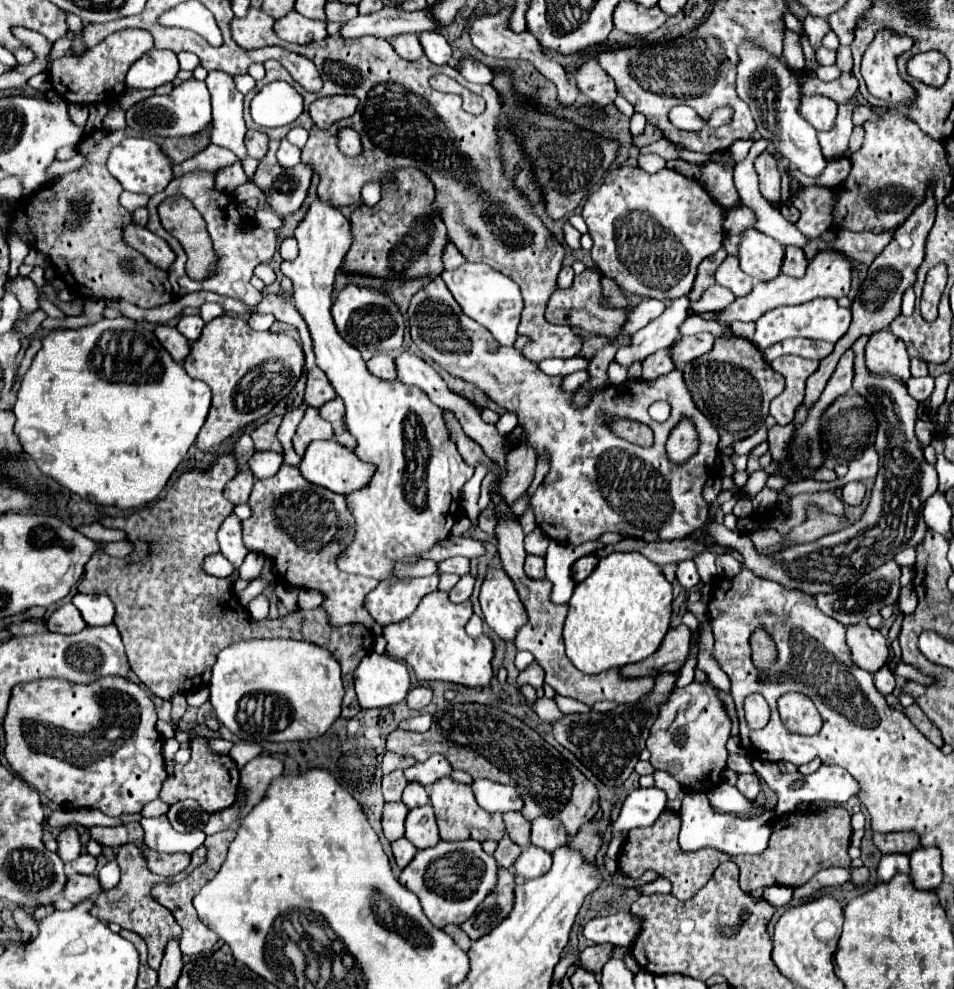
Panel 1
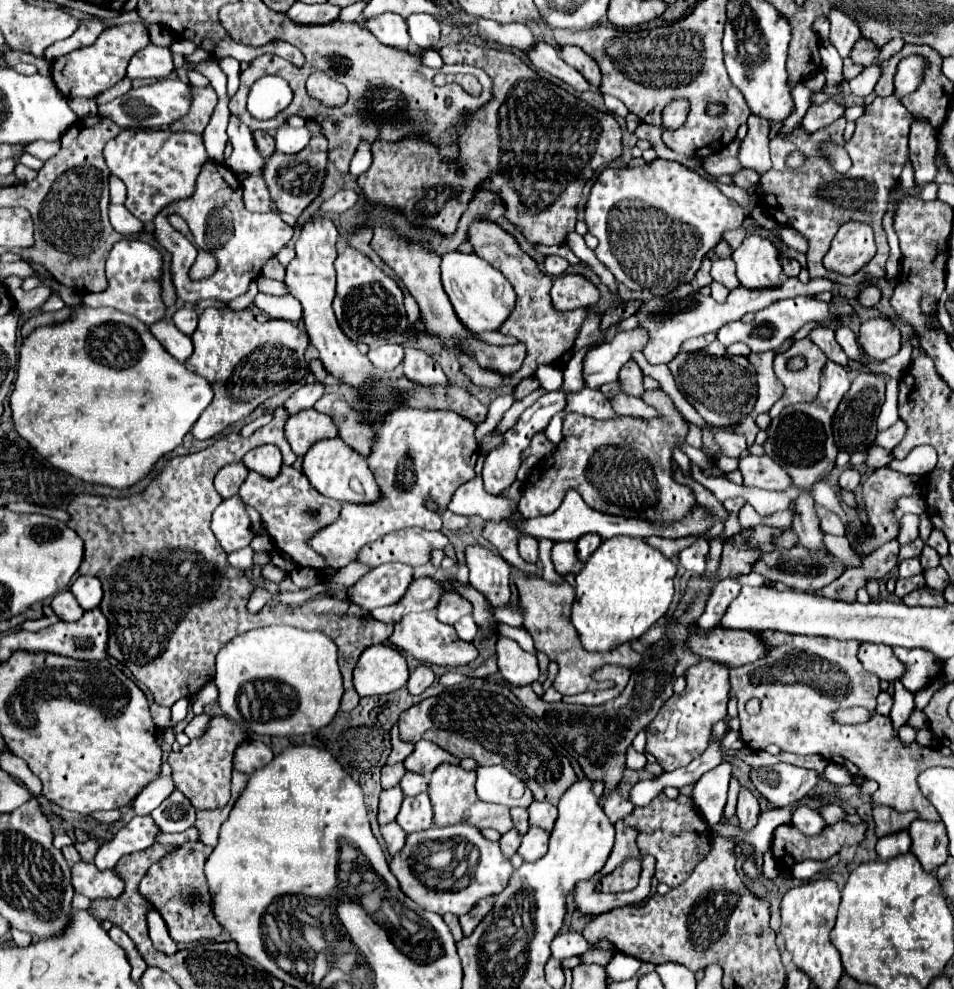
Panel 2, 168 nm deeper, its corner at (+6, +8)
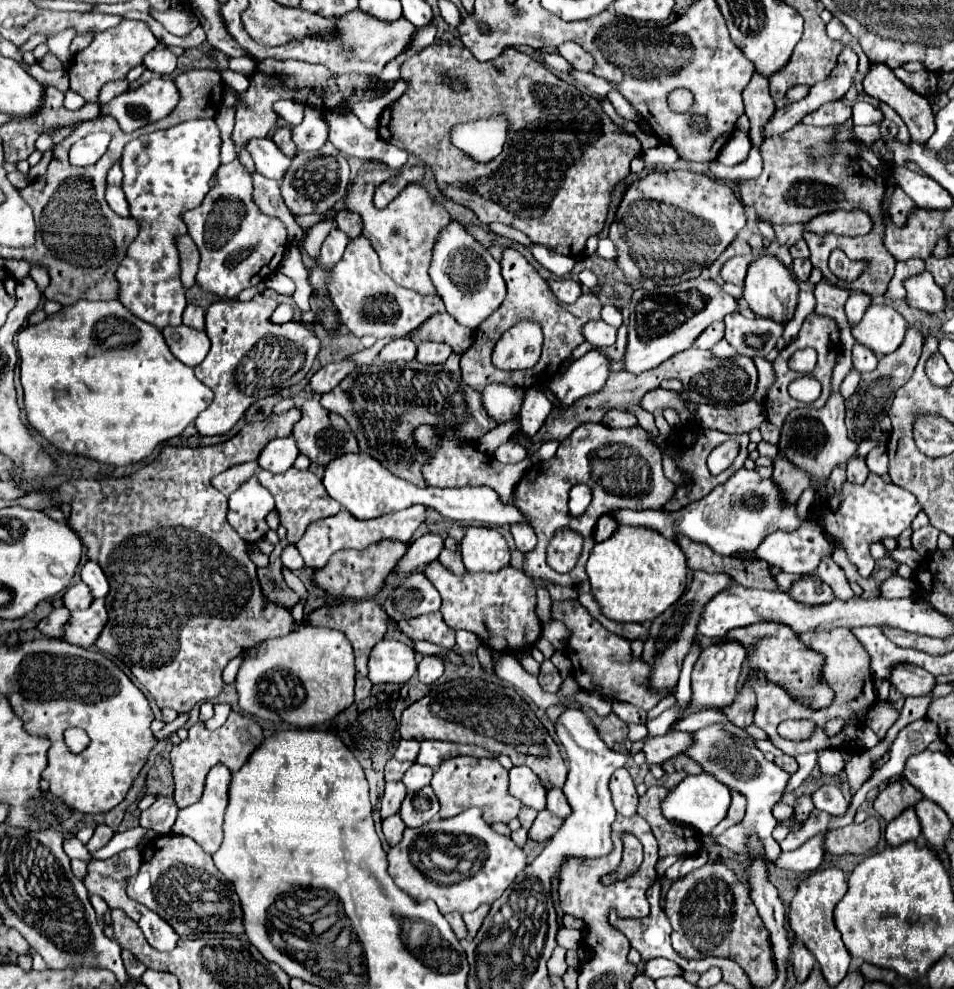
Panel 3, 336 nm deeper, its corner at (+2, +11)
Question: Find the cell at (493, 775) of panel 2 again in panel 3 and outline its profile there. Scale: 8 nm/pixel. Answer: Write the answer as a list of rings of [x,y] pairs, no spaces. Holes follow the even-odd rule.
[[[528,767],[510,769],[510,791],[524,805],[542,811],[546,809],[546,789],[542,787],[538,775]]]

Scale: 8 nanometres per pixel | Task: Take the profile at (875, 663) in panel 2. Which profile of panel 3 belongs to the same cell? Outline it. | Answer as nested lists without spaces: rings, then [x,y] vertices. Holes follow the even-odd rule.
[[[896,667],[896,671],[892,671],[892,685],[904,697],[920,697],[932,693],[936,679],[918,667]]]

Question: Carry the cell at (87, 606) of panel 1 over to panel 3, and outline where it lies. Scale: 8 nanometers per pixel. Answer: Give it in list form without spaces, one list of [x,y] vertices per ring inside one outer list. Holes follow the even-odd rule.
[[[88,561],[82,567],[82,581],[90,587],[94,597],[106,597],[106,593],[108,593],[108,579],[106,579],[106,575],[100,569],[98,563]]]

